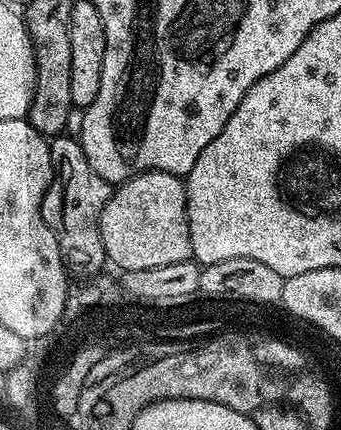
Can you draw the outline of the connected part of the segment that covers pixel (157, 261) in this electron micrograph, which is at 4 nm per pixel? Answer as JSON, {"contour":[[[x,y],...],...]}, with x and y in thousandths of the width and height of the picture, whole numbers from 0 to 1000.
{"contour":[[[416,398],[346,428],[296,495],[290,530],[317,605],[340,612],[361,635],[519,616],[563,600],[548,440],[540,419],[507,402]]]}

